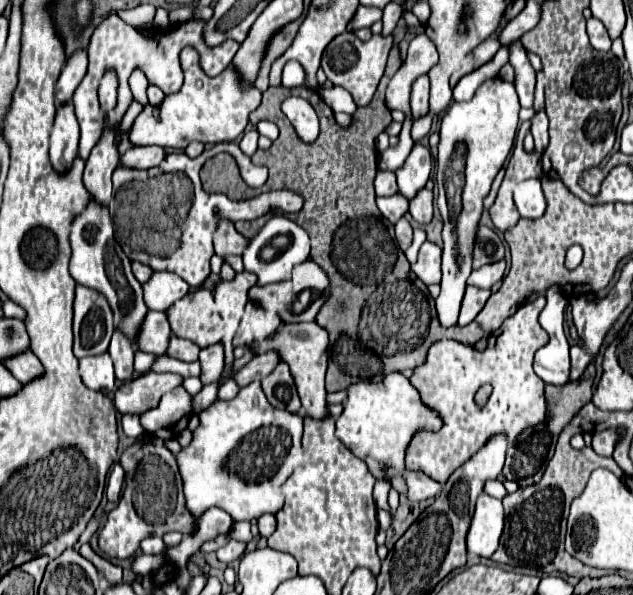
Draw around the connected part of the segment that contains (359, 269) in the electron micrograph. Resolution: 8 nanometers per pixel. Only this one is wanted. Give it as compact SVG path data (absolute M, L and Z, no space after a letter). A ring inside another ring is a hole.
M397 48L391 50L385 74L377 86L377 92L369 106L357 108L353 114L351 126L341 128L333 118L331 108L321 102L315 90L307 88L285 88L285 86L269 86L263 92L261 106L251 114L251 118L265 118L279 126L279 138L271 144L269 150L257 150L253 160L255 164L269 168L269 180L261 188L249 188L241 176L237 162L231 154L217 154L205 162L201 168L201 182L205 192L221 192L229 198L245 200L257 196L259 192L289 188L293 192L303 194L305 206L297 214L289 214L301 228L307 230L311 238L311 260L323 268L329 278L331 294L329 302L323 304L321 312L329 314L329 324L359 324L359 312L367 302L369 294L383 284L383 280L399 280L399 268L403 268L403 250L393 238L391 224L381 216L375 204L375 190L371 180L377 172L377 150L375 138L387 128L391 122L391 112L385 106L385 88L393 74L399 70L401 58ZM289 96L299 96L309 100L315 108L321 124L319 138L313 144L305 144L287 116L281 112L281 102Z

